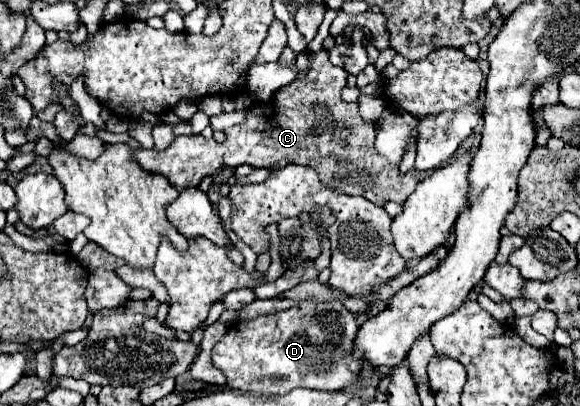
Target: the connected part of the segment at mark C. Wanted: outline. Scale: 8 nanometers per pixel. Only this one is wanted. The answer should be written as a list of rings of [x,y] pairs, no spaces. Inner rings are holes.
[[[327,50],[311,54],[311,70],[305,76],[299,76],[289,86],[279,88],[273,96],[273,104],[255,104],[247,120],[241,126],[227,128],[227,140],[223,144],[217,144],[215,140],[205,140],[199,136],[177,136],[175,142],[169,144],[169,148],[157,152],[157,150],[145,150],[137,148],[133,150],[135,162],[151,172],[165,176],[177,190],[199,186],[205,176],[219,174],[221,166],[241,166],[251,164],[255,168],[267,168],[267,170],[281,170],[287,164],[301,164],[311,166],[325,188],[345,192],[349,196],[363,196],[371,200],[373,204],[383,206],[387,200],[395,200],[403,204],[409,194],[415,190],[415,186],[431,172],[417,172],[409,170],[405,176],[399,176],[399,170],[389,166],[387,160],[383,160],[375,148],[375,128],[367,124],[359,112],[357,104],[341,100],[341,88],[345,86],[347,72],[343,68],[337,68],[329,62]],[[313,104],[327,104],[331,108],[331,118],[343,126],[349,126],[353,134],[345,140],[333,138],[333,134],[325,132],[321,138],[309,136],[309,128],[317,124],[317,116],[313,114]]]

